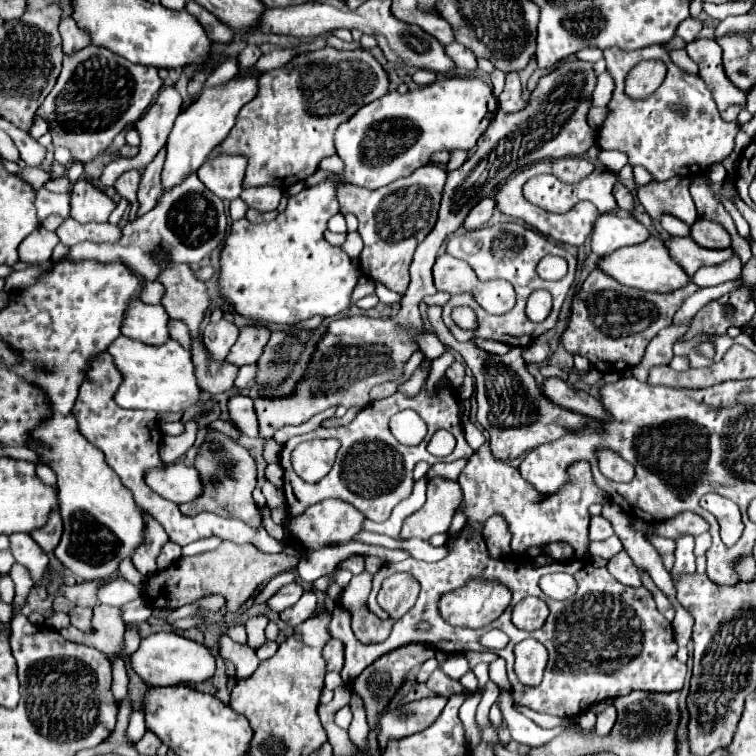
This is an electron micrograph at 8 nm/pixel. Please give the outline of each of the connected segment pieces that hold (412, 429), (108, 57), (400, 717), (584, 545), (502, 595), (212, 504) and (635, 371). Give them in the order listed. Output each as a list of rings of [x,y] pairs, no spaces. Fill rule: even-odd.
[[[402,410],[390,418],[390,432],[400,444],[416,446],[426,436],[426,424],[414,410]]]
[[[90,44],[78,50],[78,54],[64,56],[56,86],[38,108],[38,116],[48,122],[54,146],[68,148],[76,162],[90,162],[146,112],[162,84],[154,66],[134,64],[106,48]]]
[[[434,696],[434,698],[422,698],[404,706],[398,706],[394,710],[388,710],[380,722],[380,732],[378,732],[378,744],[384,750],[386,742],[406,738],[410,734],[416,734],[440,716],[440,712],[446,706],[446,698]]]
[[[488,442],[472,454],[468,466],[462,470],[458,484],[462,488],[462,502],[456,512],[462,512],[466,520],[486,522],[490,516],[498,514],[506,520],[508,530],[512,534],[512,550],[526,552],[532,546],[544,546],[550,542],[568,542],[574,548],[578,558],[588,556],[588,508],[594,502],[606,502],[606,494],[596,486],[590,462],[574,462],[568,470],[568,482],[558,490],[558,494],[544,496],[530,486],[520,474],[518,468],[508,462],[500,462],[492,458]]]
[[[472,580],[458,590],[442,594],[438,610],[452,626],[478,629],[496,620],[510,598],[510,590],[498,582]]]
[[[210,432],[208,438],[204,440],[204,444],[200,446],[200,452],[194,460],[194,466],[202,476],[204,494],[190,504],[182,504],[180,506],[182,514],[196,516],[198,512],[210,510],[214,514],[222,514],[224,518],[238,518],[250,526],[262,524],[258,506],[252,500],[252,490],[256,486],[256,464],[246,448],[242,448],[236,440],[230,440],[228,436],[224,436],[220,432]],[[212,476],[218,476],[218,480],[220,480],[218,488],[212,486],[212,482],[210,482]]]
[[[668,326],[664,330],[660,330],[648,344],[646,354],[642,358],[642,362],[638,366],[632,368],[632,376],[638,378],[640,382],[648,380],[648,370],[660,364],[668,364],[672,360],[672,344],[686,332],[686,328],[676,328],[676,326]]]

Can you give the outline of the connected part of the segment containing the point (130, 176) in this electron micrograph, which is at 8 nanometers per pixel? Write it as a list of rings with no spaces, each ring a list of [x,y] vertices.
[[[128,170],[124,172],[118,180],[116,180],[116,190],[120,196],[128,198],[132,204],[132,212],[130,212],[130,220],[136,218],[136,208],[138,208],[138,200],[136,200],[136,192],[138,192],[138,182],[140,182],[140,172],[138,170]]]

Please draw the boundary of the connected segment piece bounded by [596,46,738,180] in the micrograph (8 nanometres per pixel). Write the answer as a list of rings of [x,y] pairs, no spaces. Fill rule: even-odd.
[[[648,46],[644,50],[624,52],[620,48],[604,50],[606,70],[614,78],[614,94],[608,102],[608,114],[598,128],[598,146],[604,150],[620,150],[628,156],[630,166],[644,166],[656,180],[668,180],[676,176],[690,176],[702,172],[708,166],[722,162],[734,148],[734,136],[738,134],[738,124],[724,122],[718,114],[716,102],[702,82],[700,76],[680,70],[662,46]],[[640,60],[660,60],[666,64],[668,74],[662,86],[644,100],[632,100],[624,94],[624,76]],[[674,104],[686,106],[686,118],[672,110]]]

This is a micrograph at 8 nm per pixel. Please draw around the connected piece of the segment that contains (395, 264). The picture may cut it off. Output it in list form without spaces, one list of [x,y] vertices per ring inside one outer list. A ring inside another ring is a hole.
[[[426,164],[414,170],[410,176],[392,182],[390,186],[382,186],[378,190],[366,190],[360,186],[350,186],[340,182],[334,172],[324,172],[318,169],[309,176],[304,184],[314,186],[326,178],[334,180],[338,186],[336,198],[342,214],[354,214],[358,218],[358,234],[364,242],[364,250],[360,254],[360,270],[364,276],[382,282],[392,292],[404,294],[410,282],[408,268],[412,264],[412,256],[416,246],[430,234],[434,222],[438,220],[438,206],[442,200],[442,188],[446,184],[446,170],[436,164]],[[360,196],[360,198],[356,198]],[[376,196],[376,198],[366,198]]]

